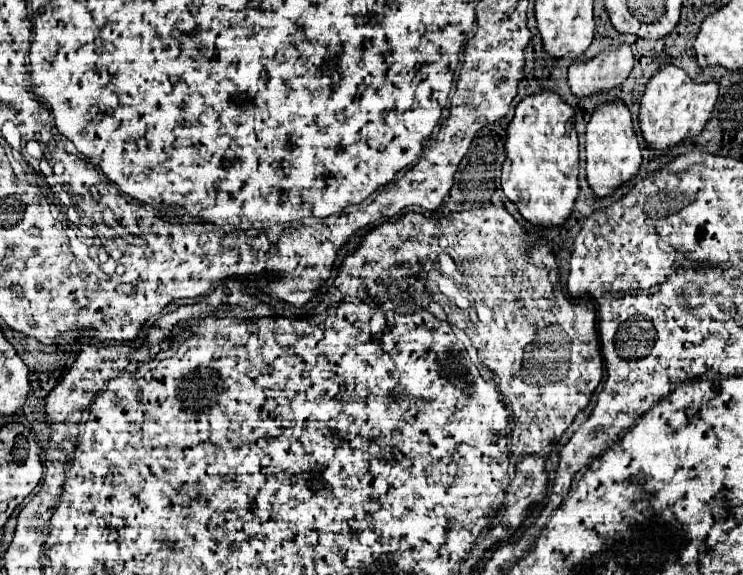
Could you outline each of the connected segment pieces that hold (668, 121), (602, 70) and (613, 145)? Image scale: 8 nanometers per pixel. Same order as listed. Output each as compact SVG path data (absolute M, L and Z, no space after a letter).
M663 66L647 84L647 90L641 100L639 110L639 122L641 132L647 140L647 144L657 150L659 154L667 154L671 148L681 144L683 140L691 140L699 136L705 128L705 124L711 118L713 106L717 102L717 84L695 84L681 68L677 66Z
M627 44L611 52L601 52L589 62L573 62L569 66L569 88L577 98L619 88L629 76L633 62L635 60Z
M623 102L601 104L587 124L587 182L595 196L611 196L617 188L639 174L641 146L633 128L633 116Z

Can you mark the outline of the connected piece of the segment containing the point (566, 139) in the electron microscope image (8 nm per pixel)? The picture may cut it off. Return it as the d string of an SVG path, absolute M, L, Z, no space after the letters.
M539 92L521 100L513 122L509 124L507 160L503 164L501 188L517 206L519 214L533 226L563 226L573 212L579 192L579 150L577 132L571 118L573 108L561 102L555 92Z

